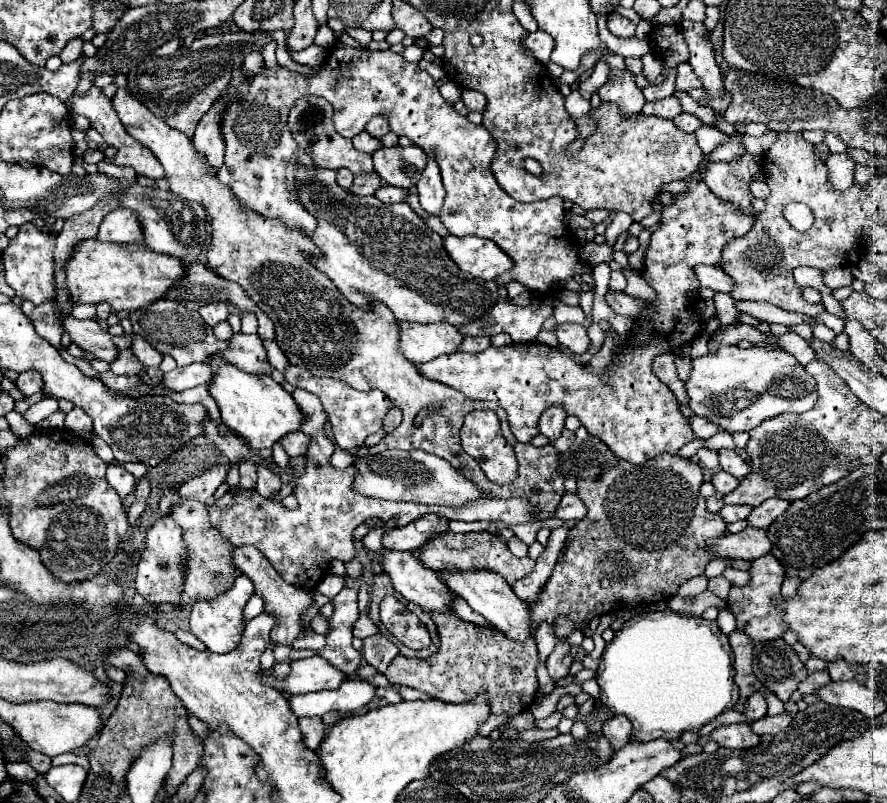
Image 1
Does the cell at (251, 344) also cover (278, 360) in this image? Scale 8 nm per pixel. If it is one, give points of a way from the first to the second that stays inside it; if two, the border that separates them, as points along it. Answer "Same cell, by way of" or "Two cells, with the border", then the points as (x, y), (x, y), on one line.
Two cells, with the border (263, 341), (264, 348), (267, 352), (267, 361), (271, 364), (271, 368)

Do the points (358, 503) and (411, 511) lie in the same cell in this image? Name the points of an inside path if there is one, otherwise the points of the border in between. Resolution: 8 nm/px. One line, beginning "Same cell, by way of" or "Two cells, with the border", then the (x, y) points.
Same cell, by way of (387, 510), (412, 510)

